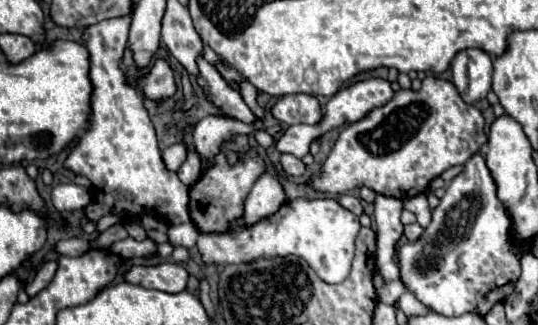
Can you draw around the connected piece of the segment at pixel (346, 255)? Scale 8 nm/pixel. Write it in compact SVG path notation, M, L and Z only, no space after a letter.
M295 199L283 203L277 213L267 219L257 221L255 225L245 227L239 233L223 235L199 235L197 247L203 263L207 265L233 265L233 263L251 263L271 257L301 257L325 283L341 283L349 271L355 255L355 237L361 229L359 217L339 205L337 199Z

